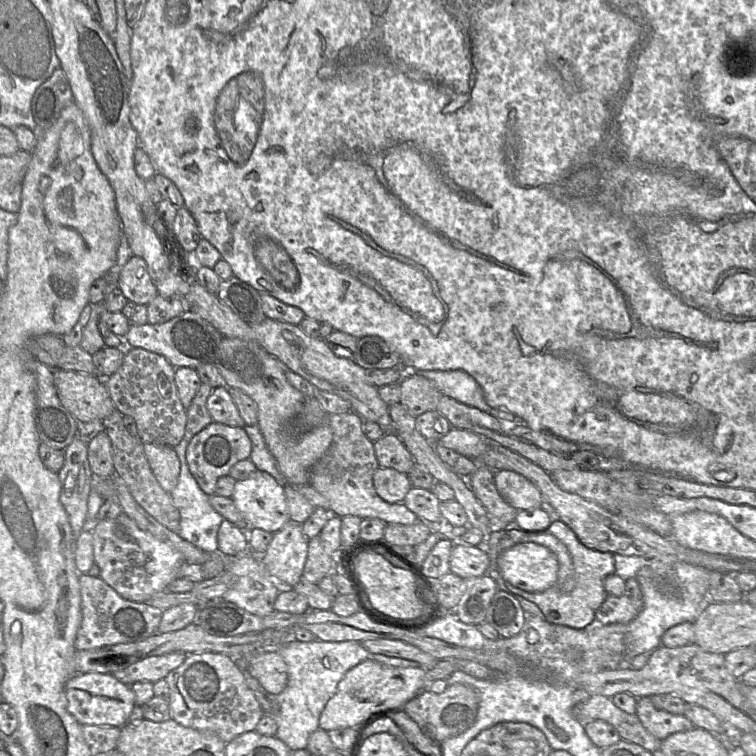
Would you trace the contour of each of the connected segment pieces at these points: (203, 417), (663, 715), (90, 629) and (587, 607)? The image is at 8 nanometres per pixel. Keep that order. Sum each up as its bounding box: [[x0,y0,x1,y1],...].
[[173,383,213,462],[635,697,694,740],[75,574,163,651],[482,517,616,629]]

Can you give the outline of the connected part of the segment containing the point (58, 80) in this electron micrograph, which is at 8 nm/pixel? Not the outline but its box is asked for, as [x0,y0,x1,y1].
[31,67,74,137]

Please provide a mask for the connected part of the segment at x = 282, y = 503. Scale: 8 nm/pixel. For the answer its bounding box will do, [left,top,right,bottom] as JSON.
[231,470,289,534]

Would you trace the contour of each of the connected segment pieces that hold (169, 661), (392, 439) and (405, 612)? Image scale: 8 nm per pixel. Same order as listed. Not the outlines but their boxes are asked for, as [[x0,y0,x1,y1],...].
[[125,652,187,683],[373,432,415,474],[349,548,423,619]]

